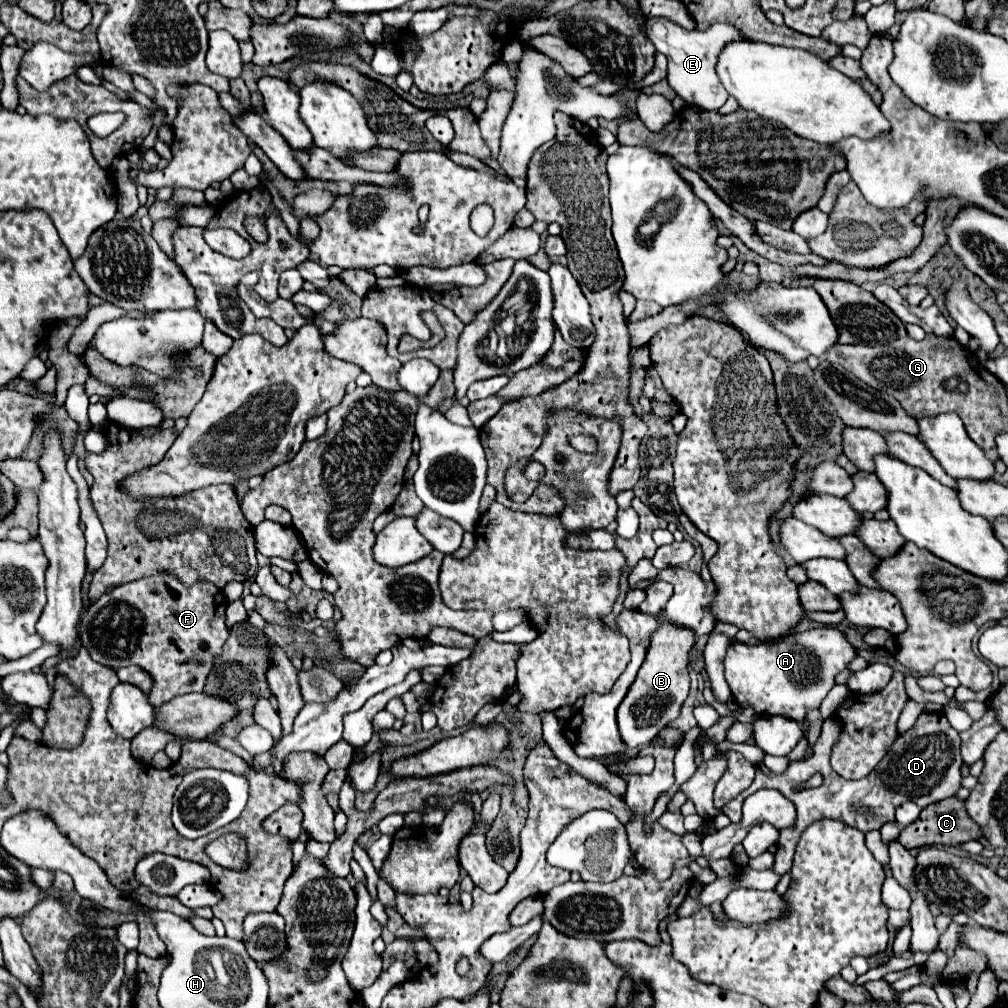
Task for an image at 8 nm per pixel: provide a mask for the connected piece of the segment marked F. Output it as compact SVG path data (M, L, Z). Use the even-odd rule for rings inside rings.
M160 572L156 576L120 584L114 590L100 596L88 608L88 612L82 614L82 620L78 624L80 640L88 648L90 656L100 664L112 668L140 664L140 668L150 672L154 678L154 688L152 692L148 692L148 700L154 706L172 700L174 696L180 694L202 692L206 676L210 674L210 668L214 664L214 656L218 654L218 648L222 648L222 644L228 638L228 626L224 616L226 604L228 600L222 594L222 590L206 580L198 580L188 586L176 574Z

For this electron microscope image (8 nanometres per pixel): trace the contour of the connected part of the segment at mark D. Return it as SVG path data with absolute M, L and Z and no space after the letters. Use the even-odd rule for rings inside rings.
M944 712L920 714L914 728L900 734L896 738L896 742L892 744L890 752L878 762L874 772L870 772L862 780L846 780L830 766L831 749L839 736L839 731L832 722L837 721L830 717L822 724L820 736L816 746L814 746L814 756L810 760L791 761L784 774L774 774L764 764L758 764L756 766L756 778L754 778L752 786L746 788L742 794L738 794L734 800L730 800L722 808L724 814L732 822L738 822L742 816L742 802L760 788L776 788L788 800L794 802L794 806L798 810L798 818L796 818L794 828L780 832L778 852L776 852L776 862L774 862L776 874L786 874L790 870L794 848L798 844L798 834L802 834L808 828L808 824L814 824L822 818L838 818L838 820L850 824L862 832L868 832L868 830L880 828L884 822L892 822L896 808L908 800L912 800L920 808L924 808L930 802L938 802L938 800L944 800L946 796L954 796L962 786L962 772L960 772L960 768L962 768L962 756L960 756L962 740L960 740L958 730L954 730L950 726L950 722L946 720ZM815 773L820 773L823 776L822 786L802 788L802 782L808 782ZM858 806L872 808L876 814L876 820L866 820L864 816L854 812L854 808L858 808Z

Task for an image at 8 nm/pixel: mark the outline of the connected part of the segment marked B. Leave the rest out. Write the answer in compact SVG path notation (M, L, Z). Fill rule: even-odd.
M666 624L658 628L650 640L646 660L630 686L630 692L618 706L618 728L626 748L642 748L652 742L652 738L666 728L680 712L682 702L690 690L688 676L688 652L694 644L694 636L686 628L674 628Z

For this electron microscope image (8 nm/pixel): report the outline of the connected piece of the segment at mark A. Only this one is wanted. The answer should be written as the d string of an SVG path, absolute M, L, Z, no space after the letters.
M832 626L790 634L770 644L742 644L734 640L724 658L726 682L742 708L750 706L758 716L786 714L794 720L802 720L810 710L822 704L826 694L836 686L834 678L846 670L856 656L858 652L846 634Z

